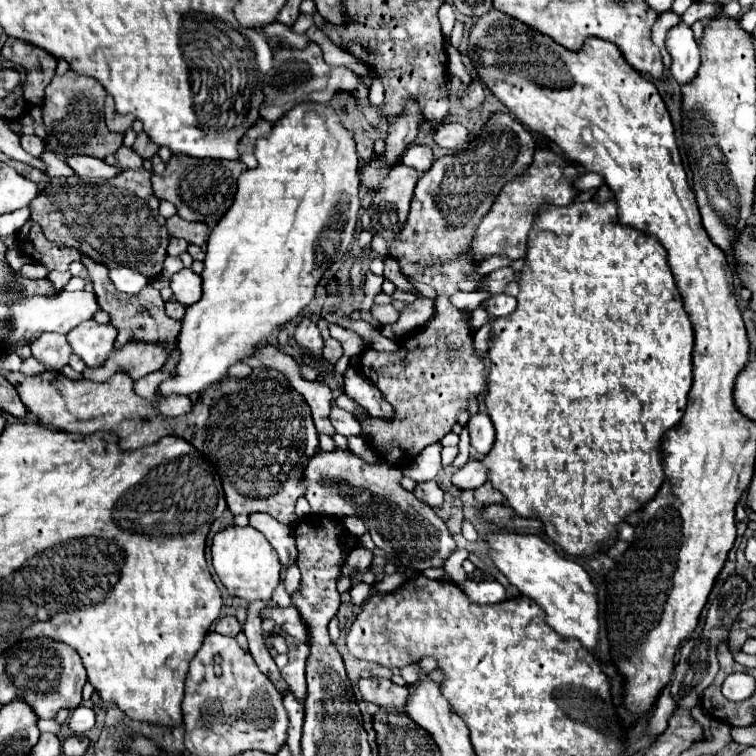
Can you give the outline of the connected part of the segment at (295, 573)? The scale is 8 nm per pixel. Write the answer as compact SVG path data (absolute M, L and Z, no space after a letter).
M293 562L287 568L286 577L284 581L286 590L290 596L292 595L292 593L295 593L298 590L298 587L300 585L300 579L301 579L300 570L297 566L297 563Z

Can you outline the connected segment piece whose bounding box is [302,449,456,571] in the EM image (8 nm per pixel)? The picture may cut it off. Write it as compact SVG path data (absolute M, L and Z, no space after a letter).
M318 449L318 453L310 457L302 477L302 481L306 481L304 497L308 499L312 513L330 517L356 515L368 527L374 545L388 551L406 567L418 571L442 567L446 557L456 549L456 543L448 533L446 523L426 503L416 499L414 493L406 491L400 485L400 479L402 471L398 467L386 463L372 465L342 449Z

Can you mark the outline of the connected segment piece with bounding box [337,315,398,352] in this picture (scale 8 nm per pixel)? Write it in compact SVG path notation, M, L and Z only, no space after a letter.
M345 315L339 318L337 325L355 331L363 338L366 345L374 347L376 350L391 352L398 349L396 342L384 337L380 330L363 320L354 321L348 315Z

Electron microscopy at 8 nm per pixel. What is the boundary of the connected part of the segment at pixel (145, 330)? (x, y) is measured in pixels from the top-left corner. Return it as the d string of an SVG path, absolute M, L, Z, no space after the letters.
M82 257L82 263L88 269L88 277L94 285L94 295L98 299L98 305L102 311L106 311L110 315L110 325L116 327L118 331L118 339L116 339L116 349L124 347L126 343L132 341L142 341L142 343L154 343L154 345L162 345L166 355L168 355L168 363L164 365L164 369L170 369L170 359L176 355L176 335L180 331L180 321L170 319L164 313L164 299L160 297L160 291L146 285L144 291L140 291L138 295L124 295L120 291L114 289L114 285L108 279L108 267L102 263L92 261L90 257Z

